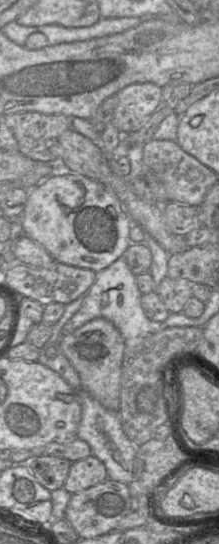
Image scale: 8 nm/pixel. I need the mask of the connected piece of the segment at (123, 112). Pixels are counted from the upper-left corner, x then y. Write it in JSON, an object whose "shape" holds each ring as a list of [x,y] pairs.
{"shape":[[[135,83],[116,93],[118,102],[112,124],[121,132],[140,129],[158,109],[162,88],[153,83]]]}

